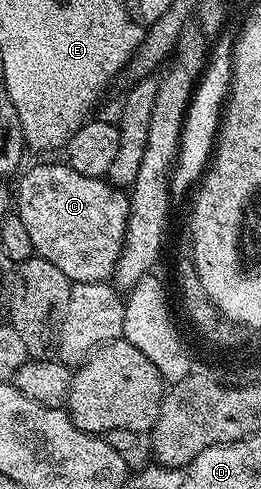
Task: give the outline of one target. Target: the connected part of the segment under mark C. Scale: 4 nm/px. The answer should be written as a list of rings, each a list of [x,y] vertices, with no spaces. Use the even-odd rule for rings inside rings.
[[[42,162],[34,166],[16,186],[16,213],[28,228],[34,253],[37,257],[56,264],[64,276],[76,282],[104,282],[113,275],[124,244],[126,225],[130,215],[130,200],[125,189],[119,188],[106,178],[80,176],[73,165],[61,166],[58,162]]]

